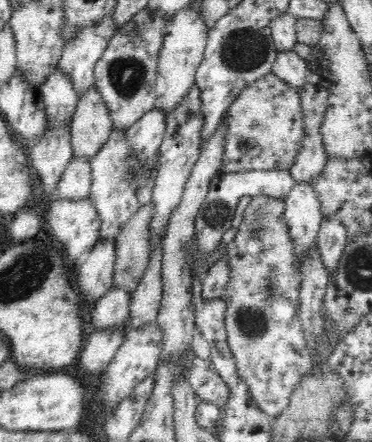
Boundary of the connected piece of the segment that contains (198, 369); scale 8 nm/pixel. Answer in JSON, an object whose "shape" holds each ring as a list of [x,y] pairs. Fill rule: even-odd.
{"shape":[[[195,356],[191,359],[189,383],[197,397],[206,403],[214,403],[219,409],[224,409],[230,399],[230,389],[222,376],[213,369],[209,359]]]}

